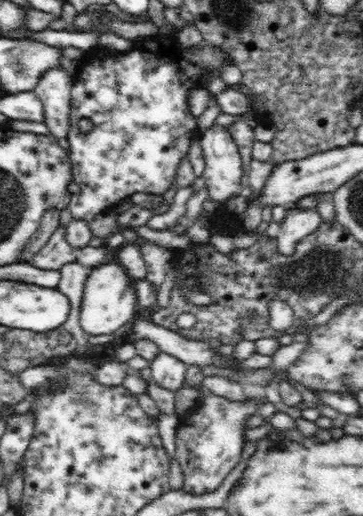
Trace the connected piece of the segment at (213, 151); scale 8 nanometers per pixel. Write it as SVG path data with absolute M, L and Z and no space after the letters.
M214 124L199 136L206 169L203 171L208 198L222 205L242 191L242 158L230 132Z

